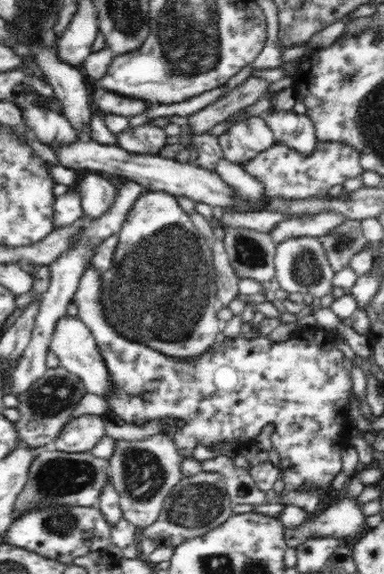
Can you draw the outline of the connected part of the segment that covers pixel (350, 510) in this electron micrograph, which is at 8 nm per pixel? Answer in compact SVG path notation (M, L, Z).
M346 497L334 505L330 505L320 515L302 521L298 527L287 529L283 535L288 547L295 548L308 538L339 537L349 541L358 539L365 532L364 523L367 517L362 514L356 501L348 501Z

